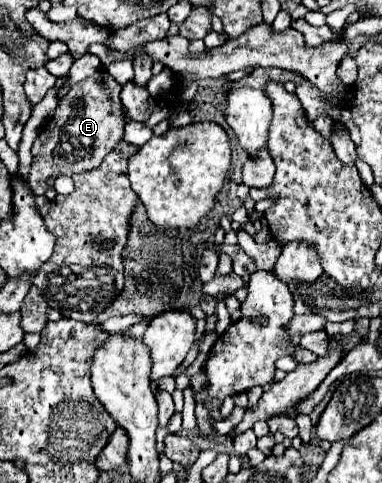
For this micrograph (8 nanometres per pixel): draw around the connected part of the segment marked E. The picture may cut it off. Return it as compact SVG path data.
M99 70L93 76L77 82L61 98L55 114L43 124L33 144L33 164L29 172L29 186L37 196L43 196L49 188L49 180L57 176L73 176L85 170L97 168L103 158L123 138L125 118L121 116L121 86L107 70Z

